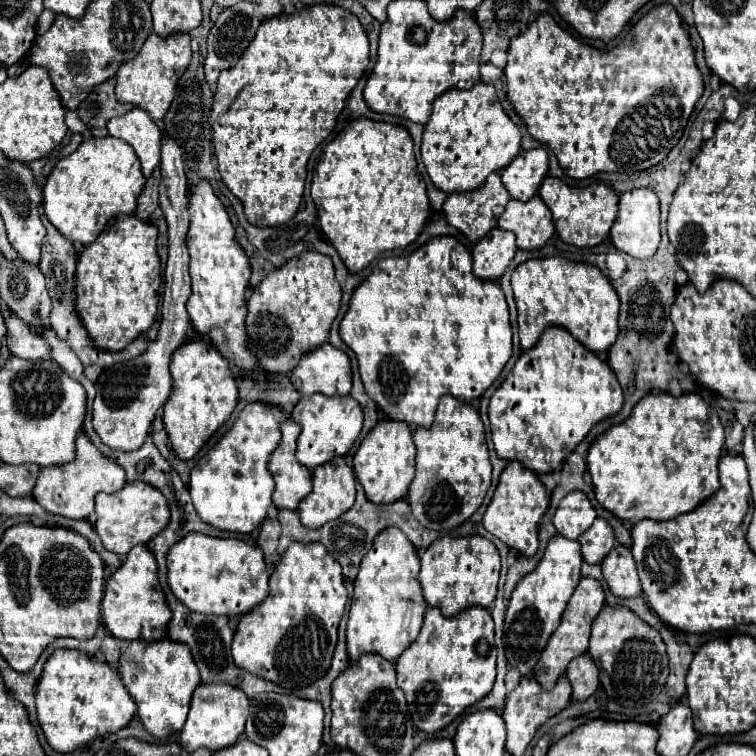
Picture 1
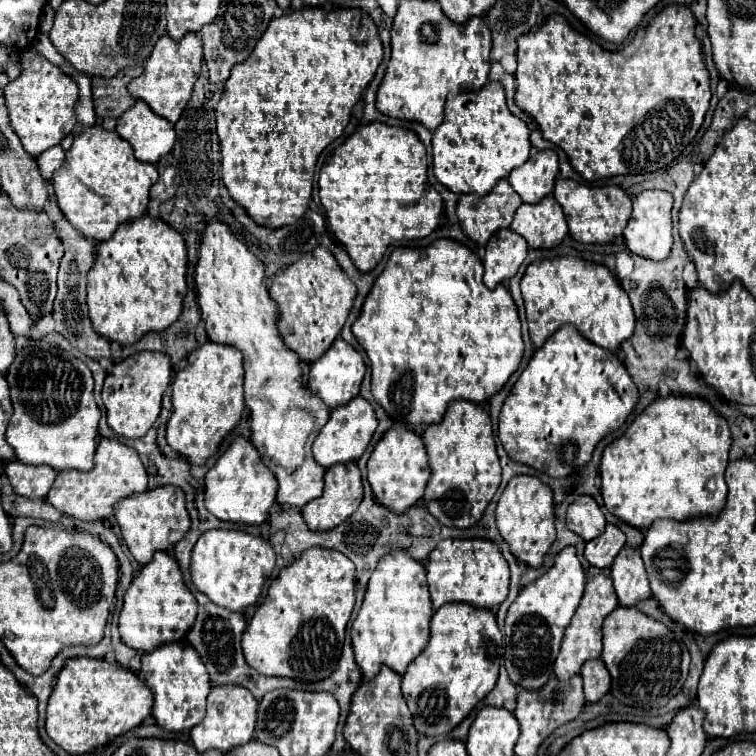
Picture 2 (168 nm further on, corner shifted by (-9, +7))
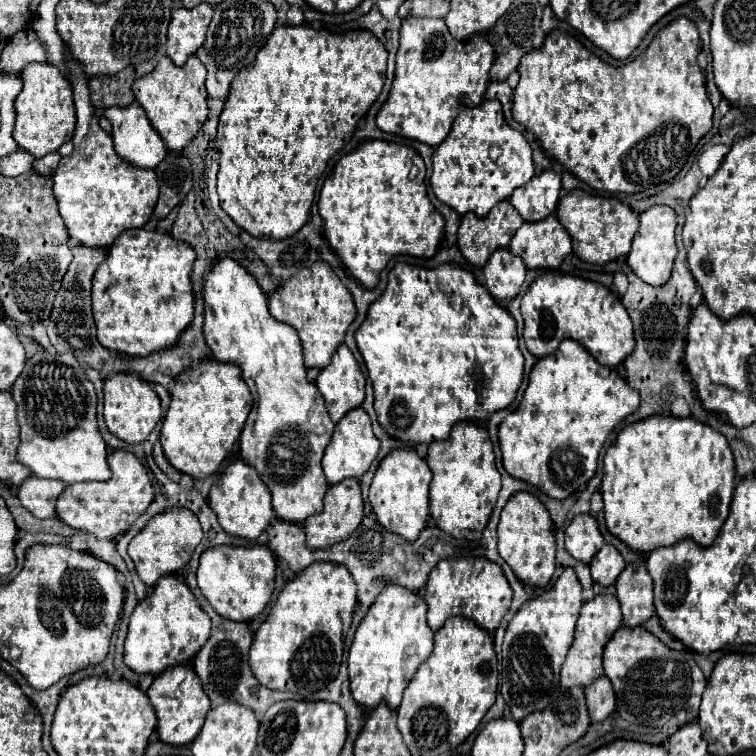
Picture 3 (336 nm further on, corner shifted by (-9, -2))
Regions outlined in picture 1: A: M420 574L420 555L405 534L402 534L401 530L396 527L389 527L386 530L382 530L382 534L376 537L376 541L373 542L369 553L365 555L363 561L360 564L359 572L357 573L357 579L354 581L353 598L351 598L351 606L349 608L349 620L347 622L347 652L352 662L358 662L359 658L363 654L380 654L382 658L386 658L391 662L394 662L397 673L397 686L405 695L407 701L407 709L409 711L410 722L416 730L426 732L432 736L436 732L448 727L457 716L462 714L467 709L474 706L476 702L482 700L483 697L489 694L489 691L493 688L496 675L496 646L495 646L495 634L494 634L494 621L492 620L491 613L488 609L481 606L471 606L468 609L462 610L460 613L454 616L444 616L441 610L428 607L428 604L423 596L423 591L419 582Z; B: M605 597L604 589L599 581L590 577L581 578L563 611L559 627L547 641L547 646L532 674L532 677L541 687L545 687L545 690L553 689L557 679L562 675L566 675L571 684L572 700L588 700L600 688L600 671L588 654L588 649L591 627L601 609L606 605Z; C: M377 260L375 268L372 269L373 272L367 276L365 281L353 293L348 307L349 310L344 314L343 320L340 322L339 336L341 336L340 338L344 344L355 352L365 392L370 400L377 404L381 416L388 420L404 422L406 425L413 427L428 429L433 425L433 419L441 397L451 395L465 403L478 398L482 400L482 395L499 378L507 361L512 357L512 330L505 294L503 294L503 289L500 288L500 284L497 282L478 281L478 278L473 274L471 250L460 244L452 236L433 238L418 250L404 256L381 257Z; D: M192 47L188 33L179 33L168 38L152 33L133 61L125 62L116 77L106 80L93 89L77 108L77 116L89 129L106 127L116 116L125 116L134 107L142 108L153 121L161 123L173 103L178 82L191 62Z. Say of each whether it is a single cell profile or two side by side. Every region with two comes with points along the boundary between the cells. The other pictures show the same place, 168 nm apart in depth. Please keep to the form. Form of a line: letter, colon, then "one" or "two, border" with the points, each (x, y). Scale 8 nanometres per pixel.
A: two, border (428, 607), (424, 612), (420, 630), (415, 640), (393, 661)
B: two, border (587, 653), (582, 653), (575, 657), (568, 664), (565, 671), (566, 674)
C: one
D: two, border (116, 77), (115, 95), (121, 101), (129, 103), (133, 107)

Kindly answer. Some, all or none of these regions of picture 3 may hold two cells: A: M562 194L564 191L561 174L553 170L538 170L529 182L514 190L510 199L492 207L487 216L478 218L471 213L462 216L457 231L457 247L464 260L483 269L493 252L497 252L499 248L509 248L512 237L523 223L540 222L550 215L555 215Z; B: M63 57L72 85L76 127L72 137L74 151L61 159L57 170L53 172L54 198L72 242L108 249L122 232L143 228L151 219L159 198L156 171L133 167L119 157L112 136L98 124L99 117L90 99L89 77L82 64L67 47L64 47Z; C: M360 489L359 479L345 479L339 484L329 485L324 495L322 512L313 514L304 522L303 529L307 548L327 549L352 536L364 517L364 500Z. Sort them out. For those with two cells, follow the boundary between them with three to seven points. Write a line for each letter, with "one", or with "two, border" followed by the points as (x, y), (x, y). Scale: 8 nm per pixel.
A: two, border (509, 199), (511, 205), (525, 221)
B: one
C: one

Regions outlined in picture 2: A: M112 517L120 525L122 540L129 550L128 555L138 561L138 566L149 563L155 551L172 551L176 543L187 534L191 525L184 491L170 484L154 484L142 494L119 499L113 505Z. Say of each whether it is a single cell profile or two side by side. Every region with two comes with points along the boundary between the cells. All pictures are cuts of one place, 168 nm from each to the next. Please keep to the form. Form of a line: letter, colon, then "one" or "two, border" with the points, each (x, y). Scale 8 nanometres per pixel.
A: one

